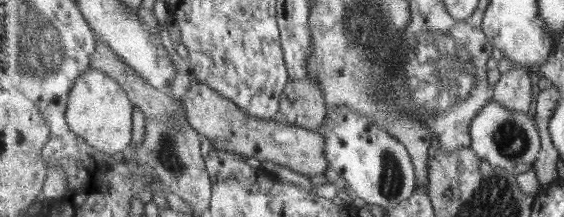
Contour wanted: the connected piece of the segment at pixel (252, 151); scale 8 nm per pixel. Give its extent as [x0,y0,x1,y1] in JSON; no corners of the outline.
[181,77,329,176]

